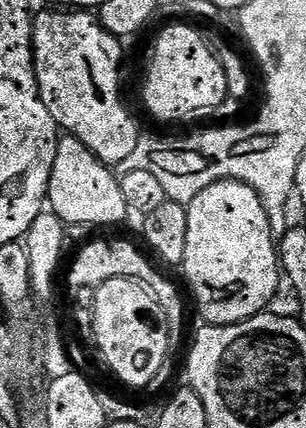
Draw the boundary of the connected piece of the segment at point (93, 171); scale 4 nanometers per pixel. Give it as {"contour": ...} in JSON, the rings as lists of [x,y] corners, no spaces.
{"contour":[[[65,134],[58,141],[54,153],[54,169],[50,169],[47,206],[66,225],[77,223],[89,229],[120,223],[130,215],[126,197],[122,197],[117,172],[104,163],[74,135]]]}

